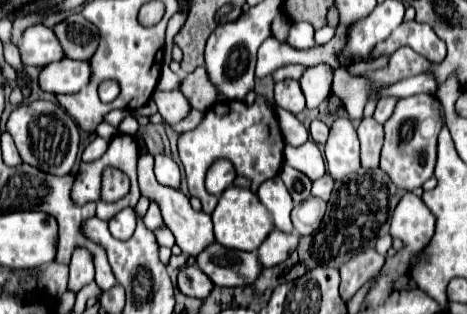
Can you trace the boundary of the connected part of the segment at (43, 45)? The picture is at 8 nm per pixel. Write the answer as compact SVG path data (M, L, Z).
M44 24L28 26L22 32L18 50L20 50L22 64L38 66L38 68L64 56L62 48L58 46L58 40L54 38L54 32L50 28L46 28Z

